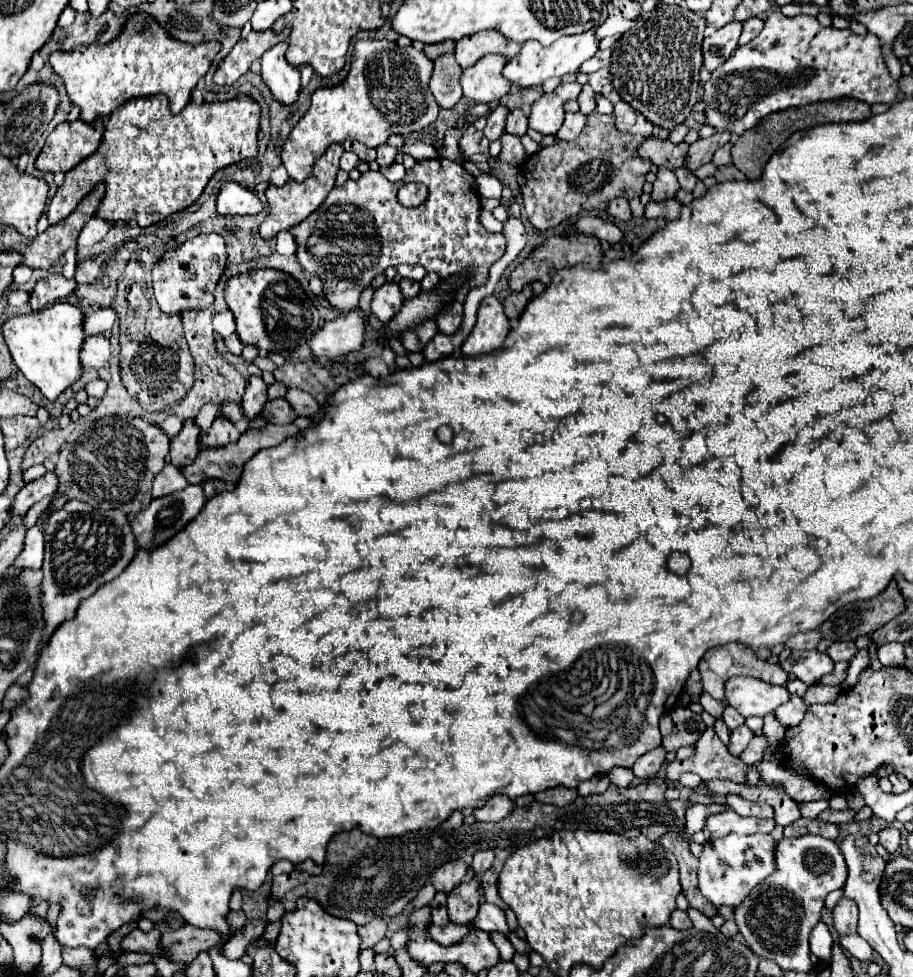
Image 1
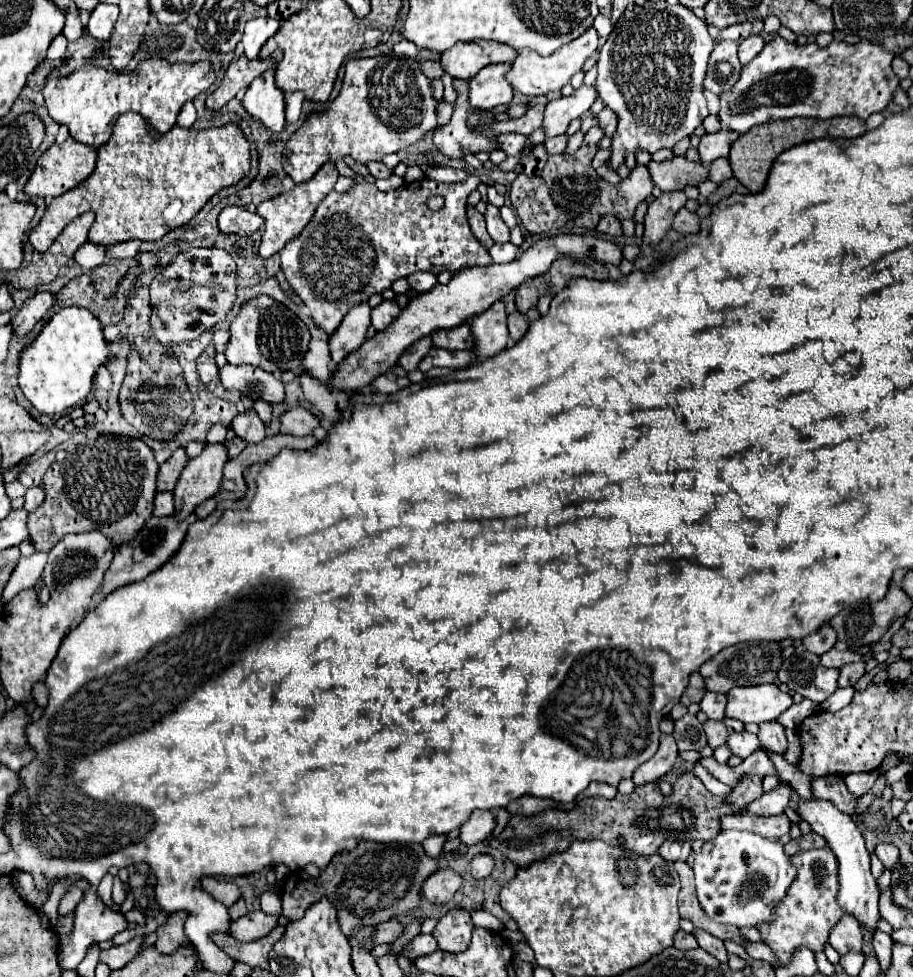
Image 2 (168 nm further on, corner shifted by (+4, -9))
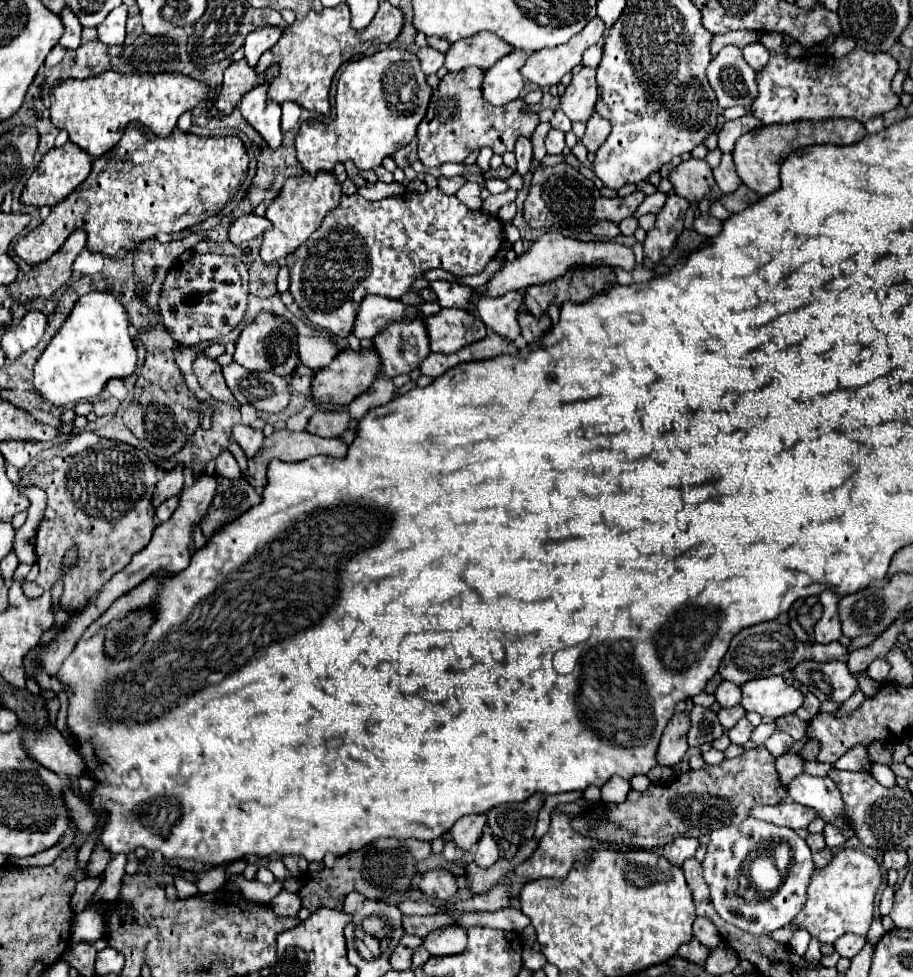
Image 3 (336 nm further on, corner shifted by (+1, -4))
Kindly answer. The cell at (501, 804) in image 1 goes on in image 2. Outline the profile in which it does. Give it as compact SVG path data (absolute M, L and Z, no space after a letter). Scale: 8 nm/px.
M484 809L474 811L470 819L460 827L460 839L466 845L476 845L486 835L490 835L494 827L496 827L496 817L492 811L484 811Z

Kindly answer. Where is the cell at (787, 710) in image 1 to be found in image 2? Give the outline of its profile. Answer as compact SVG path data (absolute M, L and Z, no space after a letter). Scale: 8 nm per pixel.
M766 721L766 723L760 723L758 739L760 739L762 749L776 751L776 753L784 753L784 749L786 749L784 727L782 727L778 721Z

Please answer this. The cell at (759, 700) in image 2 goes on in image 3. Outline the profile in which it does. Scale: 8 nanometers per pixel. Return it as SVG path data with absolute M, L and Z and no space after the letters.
M783 676L757 678L741 686L743 698L741 704L747 712L757 712L761 716L785 716L795 712L805 696L795 686L787 684Z

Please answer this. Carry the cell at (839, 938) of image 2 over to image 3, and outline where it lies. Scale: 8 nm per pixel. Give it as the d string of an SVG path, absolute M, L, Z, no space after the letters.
M845 934L843 938L839 938L835 942L835 950L837 950L839 956L851 960L851 958L855 958L861 952L861 948L865 946L865 942L867 942L865 938L859 938L855 934Z

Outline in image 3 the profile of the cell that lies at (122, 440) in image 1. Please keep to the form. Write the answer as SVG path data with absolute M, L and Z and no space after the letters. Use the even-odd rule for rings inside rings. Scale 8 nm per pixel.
M99 440L93 448L77 454L77 456L67 456L67 458L51 458L45 462L39 462L31 472L25 476L25 484L35 484L47 494L47 508L45 516L37 528L35 534L35 554L37 554L37 566L39 566L39 576L37 584L45 590L51 590L51 586L57 580L63 580L63 594L59 598L59 610L63 612L73 612L75 608L83 606L103 582L107 582L113 574L123 570L131 556L143 550L153 534L153 518L155 510L151 506L151 496L157 484L155 478L157 466L141 452L135 450L133 446L127 446L123 442L113 442L113 440ZM69 548L77 548L77 562L69 572L63 570L63 556Z

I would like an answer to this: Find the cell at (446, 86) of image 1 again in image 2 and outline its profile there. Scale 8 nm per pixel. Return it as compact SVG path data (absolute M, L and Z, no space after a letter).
M420 61L422 71L430 77L430 79L442 79L442 75L446 73L444 67L440 65L440 61Z

